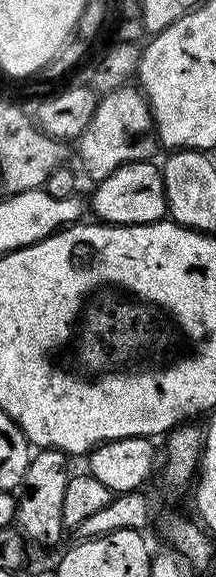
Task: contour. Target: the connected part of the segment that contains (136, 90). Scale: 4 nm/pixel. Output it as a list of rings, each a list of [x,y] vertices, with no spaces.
[[[127,83],[115,90],[101,94],[88,127],[76,139],[78,161],[94,183],[112,175],[124,164],[149,161],[154,148],[159,148],[158,135],[154,131],[154,116],[145,93],[137,84]]]

